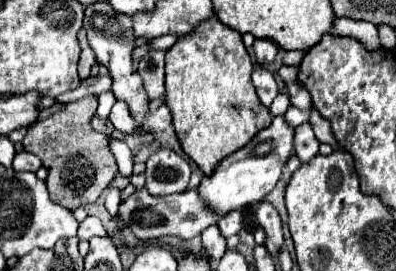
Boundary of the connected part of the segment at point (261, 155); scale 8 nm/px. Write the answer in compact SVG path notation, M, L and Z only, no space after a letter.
M277 116L273 118L271 126L261 130L247 146L221 160L213 174L203 176L197 192L201 200L205 200L207 208L213 210L215 214L227 214L251 202L261 202L277 184L281 176L281 166L287 162L291 152L293 152L293 128L287 126L281 116Z

